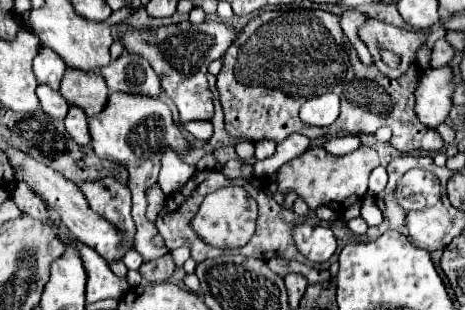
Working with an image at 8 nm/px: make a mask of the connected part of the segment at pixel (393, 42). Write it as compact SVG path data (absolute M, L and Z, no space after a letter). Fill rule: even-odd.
M369 19L369 23L359 29L359 33L369 47L373 61L381 61L381 51L393 51L399 55L401 73L405 73L405 67L409 63L415 63L415 51L427 39L427 33L423 31L405 31L377 19Z

